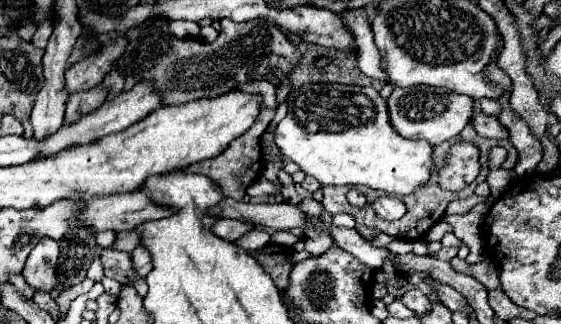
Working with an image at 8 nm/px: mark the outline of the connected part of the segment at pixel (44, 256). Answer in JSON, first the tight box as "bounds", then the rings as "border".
{"bounds":[22,237,60,291],"border":[[[44,237],[44,239],[40,239],[40,243],[34,245],[34,249],[28,255],[26,267],[22,271],[22,275],[26,277],[26,281],[30,283],[32,289],[52,291],[56,287],[58,255],[60,255],[58,241],[54,241],[50,237]]]}

